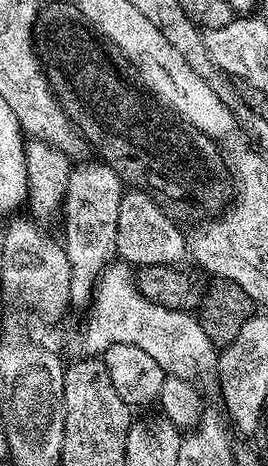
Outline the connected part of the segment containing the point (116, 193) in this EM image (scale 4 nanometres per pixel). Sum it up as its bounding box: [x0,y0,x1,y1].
[62,161,125,304]

